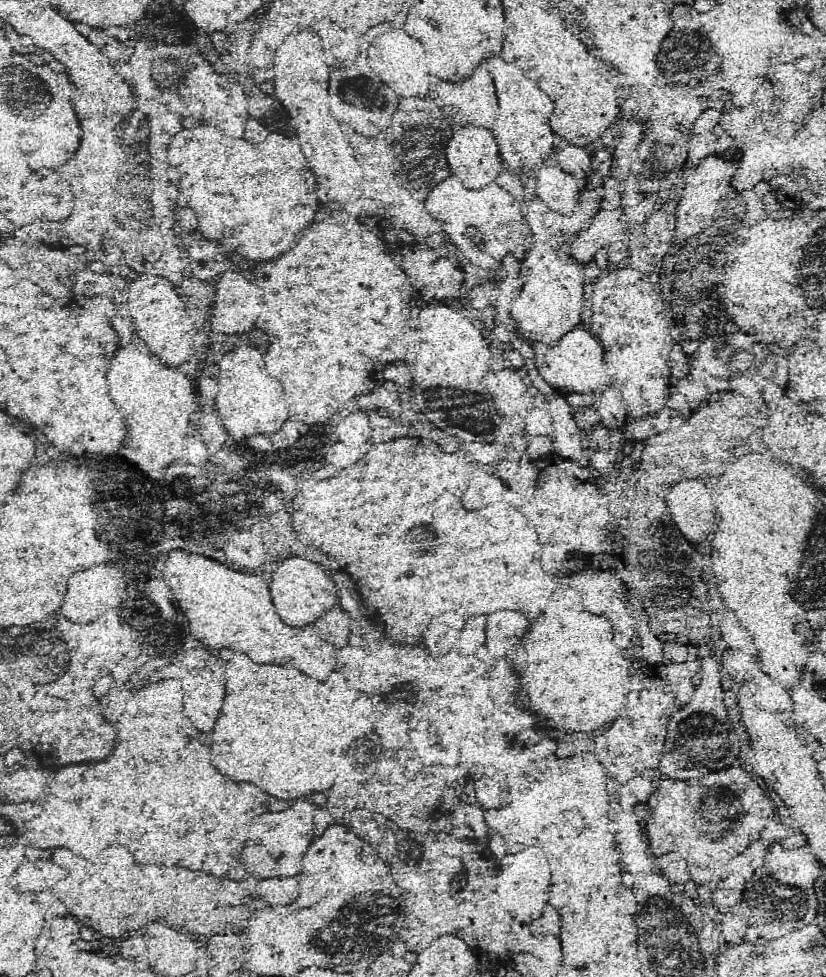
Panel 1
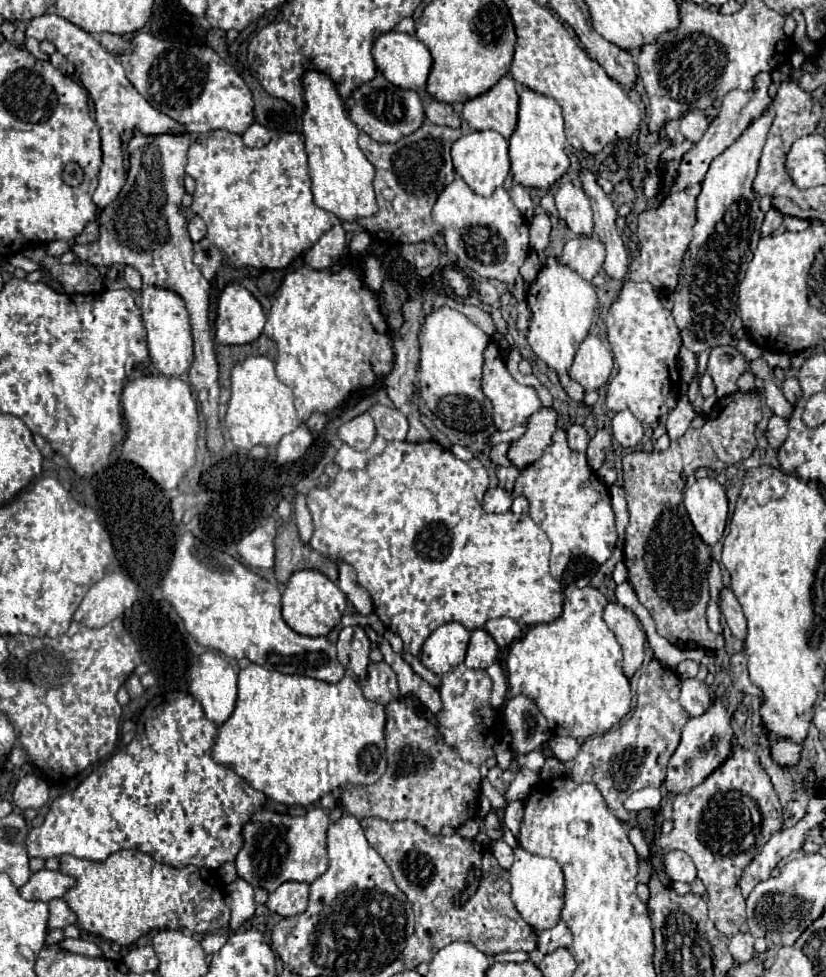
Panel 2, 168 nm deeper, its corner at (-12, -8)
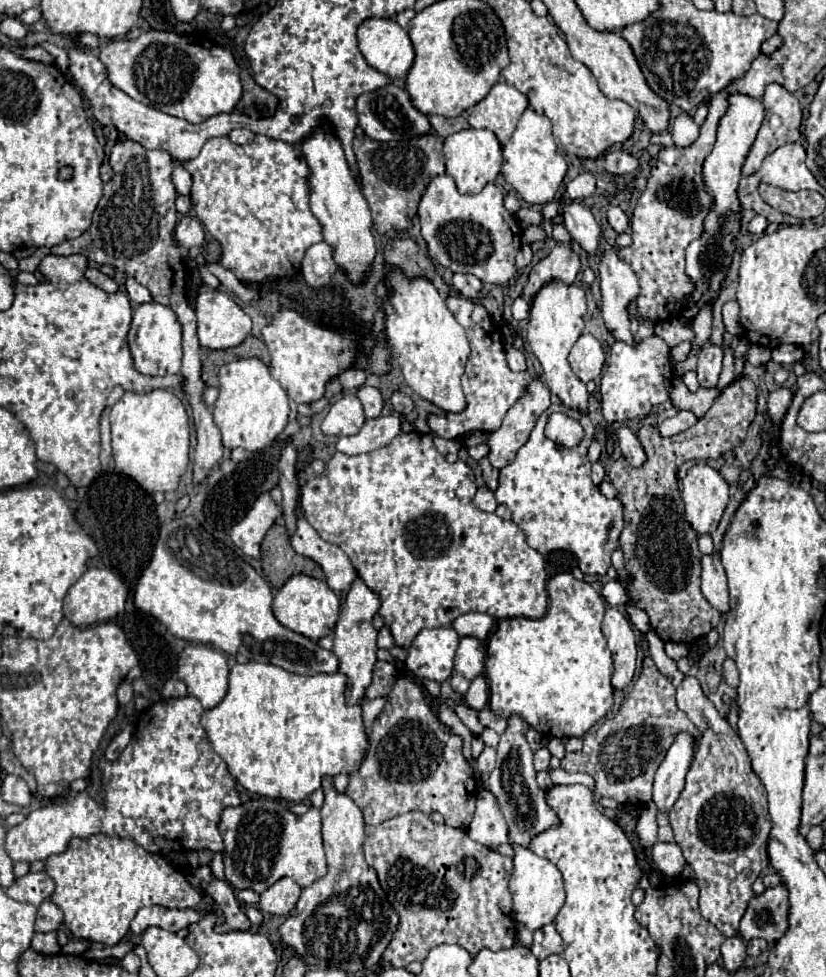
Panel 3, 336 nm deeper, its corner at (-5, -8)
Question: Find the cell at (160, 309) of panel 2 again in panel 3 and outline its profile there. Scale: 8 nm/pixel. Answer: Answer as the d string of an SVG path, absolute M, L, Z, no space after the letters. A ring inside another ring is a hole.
M143 303L135 309L131 329L127 335L129 351L133 355L133 365L143 375L173 375L181 369L183 349L181 349L181 325L177 323L177 315L169 311L169 307L161 303Z

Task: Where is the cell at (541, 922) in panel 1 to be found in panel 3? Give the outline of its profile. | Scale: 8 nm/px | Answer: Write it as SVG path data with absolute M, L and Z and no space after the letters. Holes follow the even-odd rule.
M545 925L541 929L535 931L535 937L533 937L533 945L531 945L531 951L533 955L541 961L553 953L563 953L565 945L563 945L563 939L561 935L557 933L555 925Z

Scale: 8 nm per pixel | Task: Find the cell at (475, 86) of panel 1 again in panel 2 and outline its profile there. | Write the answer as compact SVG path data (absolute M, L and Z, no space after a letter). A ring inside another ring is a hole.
M506 73L492 89L470 99L462 107L462 119L470 125L472 131L494 129L506 139L516 127L518 115L518 93L516 81Z

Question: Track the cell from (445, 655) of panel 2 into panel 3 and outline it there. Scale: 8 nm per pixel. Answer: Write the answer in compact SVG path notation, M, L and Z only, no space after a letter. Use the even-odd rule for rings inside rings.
M453 627L425 629L413 639L405 667L419 679L443 683L453 673L453 657L459 645L459 635Z

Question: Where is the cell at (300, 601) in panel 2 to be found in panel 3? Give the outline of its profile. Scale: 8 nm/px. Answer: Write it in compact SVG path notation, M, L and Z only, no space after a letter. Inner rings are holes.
M293 575L275 595L273 613L277 621L287 629L317 641L335 629L339 615L339 597L327 587L325 581L317 581L309 575Z

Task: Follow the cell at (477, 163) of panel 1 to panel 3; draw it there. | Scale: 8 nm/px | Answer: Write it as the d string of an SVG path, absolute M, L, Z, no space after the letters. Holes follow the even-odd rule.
M463 129L445 137L443 145L445 169L457 183L461 193L477 193L485 183L493 183L501 171L501 145L489 129Z

